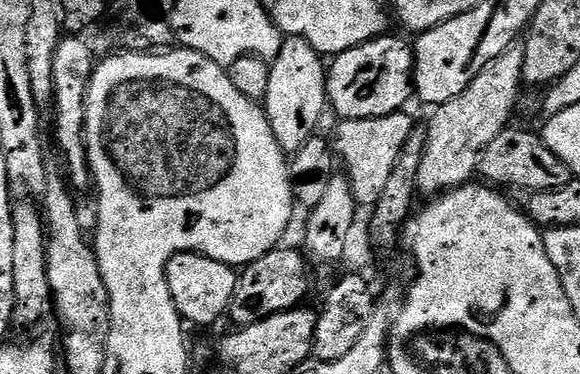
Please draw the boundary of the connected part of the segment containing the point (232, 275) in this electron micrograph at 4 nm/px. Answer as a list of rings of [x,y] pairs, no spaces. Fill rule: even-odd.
[[[174,254],[167,261],[167,293],[170,305],[184,323],[211,326],[231,308],[235,289],[239,284],[236,267],[226,266],[204,254]]]

